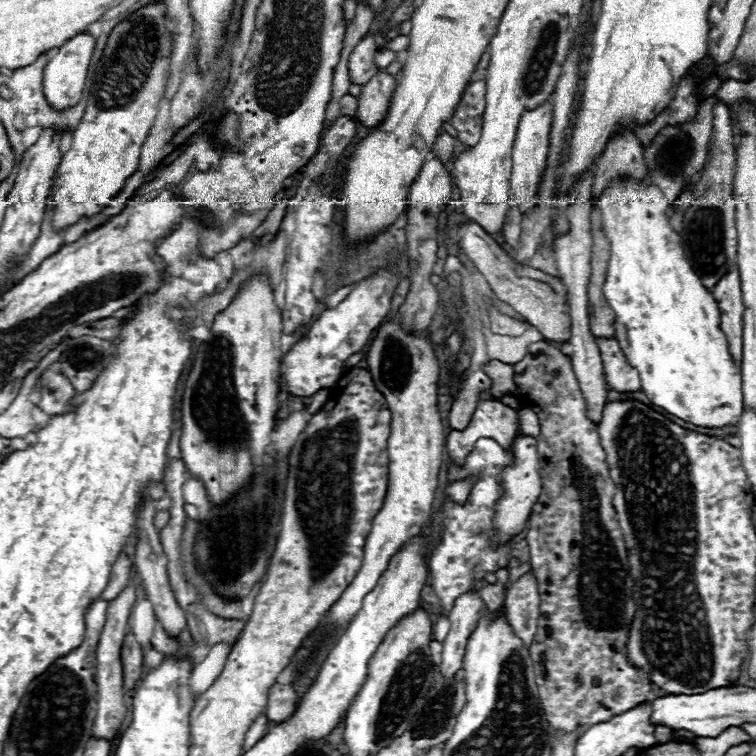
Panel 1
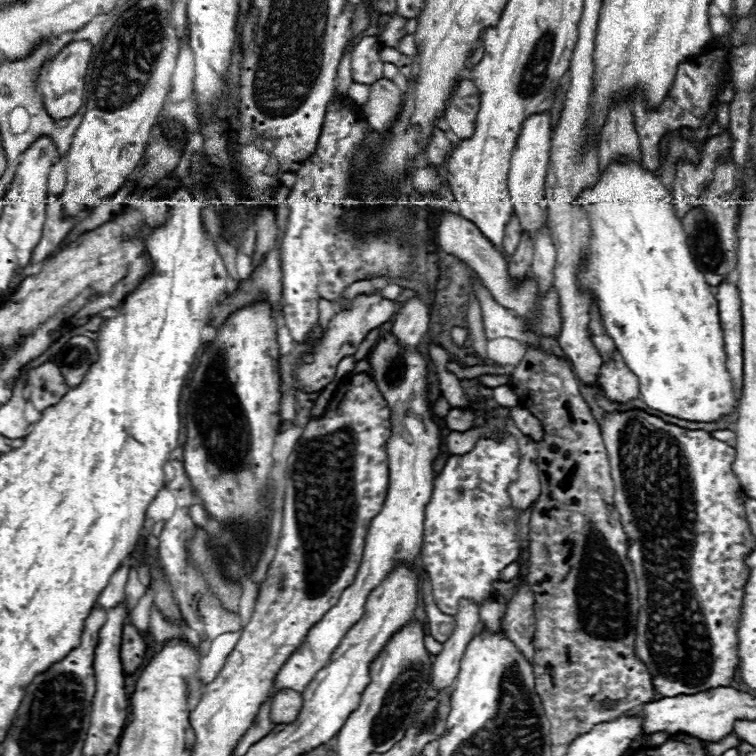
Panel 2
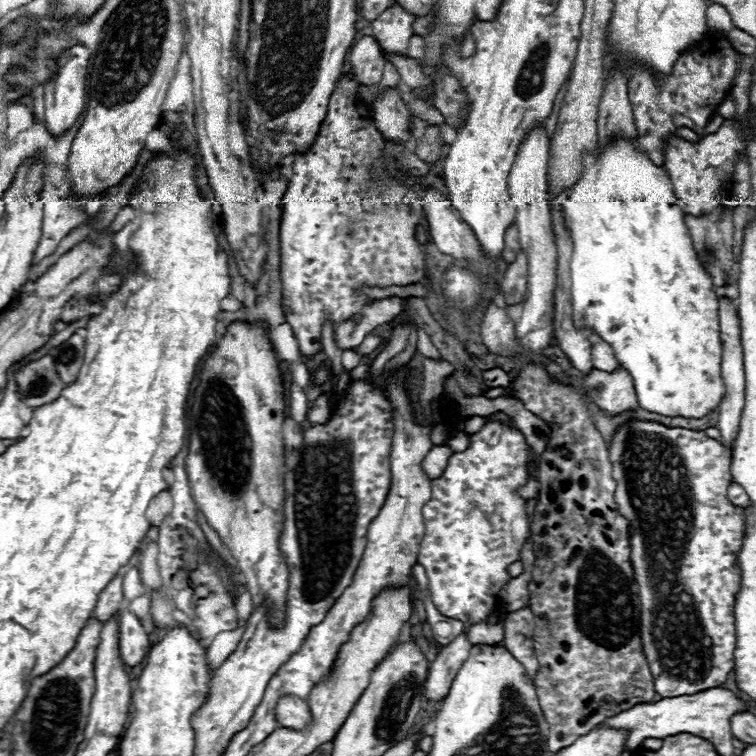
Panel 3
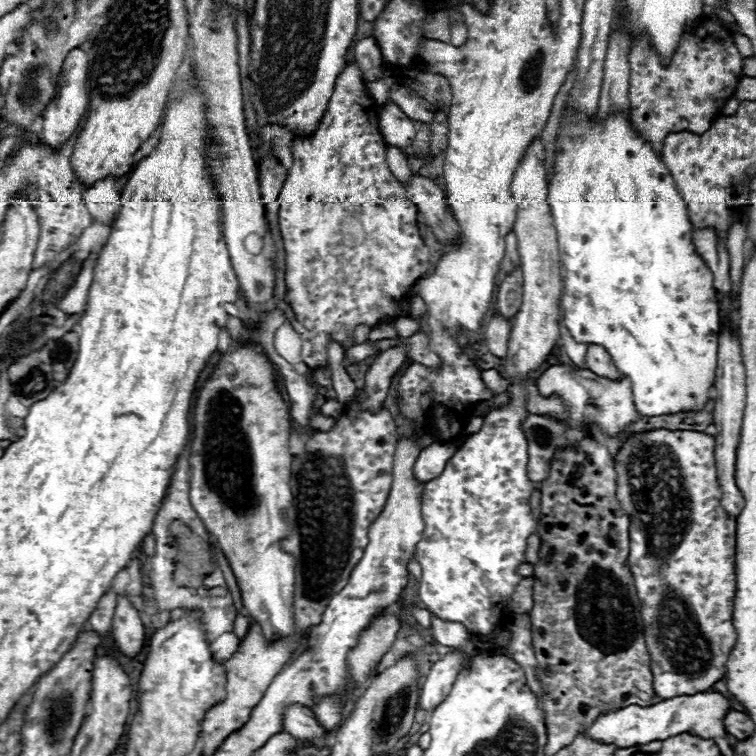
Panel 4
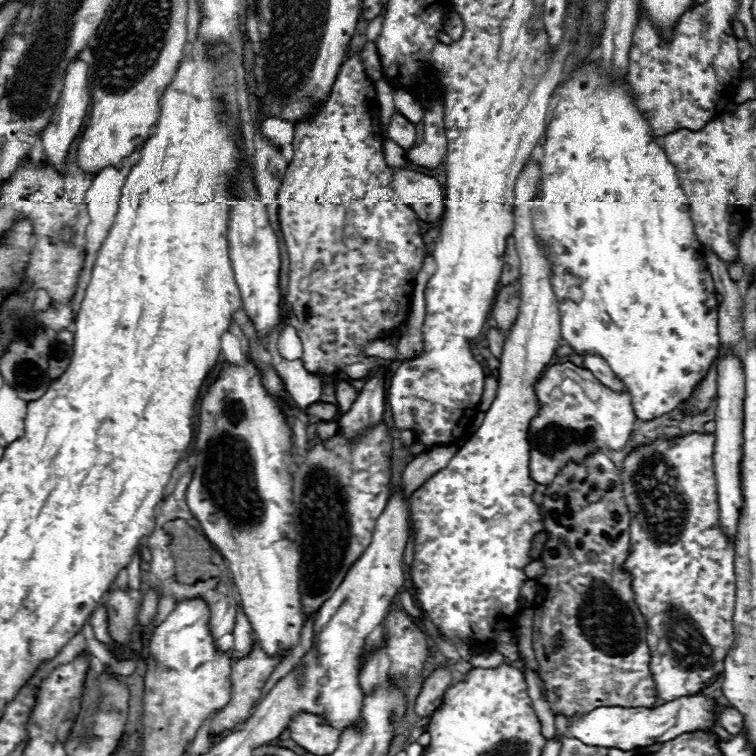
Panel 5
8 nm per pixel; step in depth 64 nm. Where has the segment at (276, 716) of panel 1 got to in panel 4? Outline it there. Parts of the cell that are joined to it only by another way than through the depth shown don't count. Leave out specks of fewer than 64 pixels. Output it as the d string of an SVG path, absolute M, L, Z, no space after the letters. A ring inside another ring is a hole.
M292 704L284 710L284 730L300 740L308 740L316 748L324 748L330 744L332 734L324 734L322 726L316 722L314 712L308 706Z

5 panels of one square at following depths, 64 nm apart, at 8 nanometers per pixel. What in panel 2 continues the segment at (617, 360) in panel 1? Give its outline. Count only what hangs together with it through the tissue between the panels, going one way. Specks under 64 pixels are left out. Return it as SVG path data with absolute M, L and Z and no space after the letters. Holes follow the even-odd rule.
M614 348L612 362L604 364L600 368L600 378L598 384L602 392L614 400L614 402L630 402L632 398L638 396L638 378L624 366L624 360L620 358L620 352Z

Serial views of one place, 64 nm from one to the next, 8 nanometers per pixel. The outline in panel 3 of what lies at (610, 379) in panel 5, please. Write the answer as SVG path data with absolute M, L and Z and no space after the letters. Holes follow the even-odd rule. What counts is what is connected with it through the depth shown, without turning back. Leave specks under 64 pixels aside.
M594 332L588 334L588 340L590 340L590 346L592 346L592 362L594 362L594 368L612 372L612 370L618 366L612 346L608 346L608 342L604 342L604 340L602 340L598 334L594 334Z

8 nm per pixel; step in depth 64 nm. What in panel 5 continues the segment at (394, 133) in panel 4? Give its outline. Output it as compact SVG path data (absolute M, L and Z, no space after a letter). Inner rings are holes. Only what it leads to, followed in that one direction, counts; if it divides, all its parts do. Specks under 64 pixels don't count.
M394 112L394 114L392 114L392 120L390 120L390 124L388 124L386 136L388 136L392 142L396 142L400 148L410 150L410 148L414 146L414 142L416 142L416 128L414 128L414 124L412 124L410 120L406 120L400 112Z

